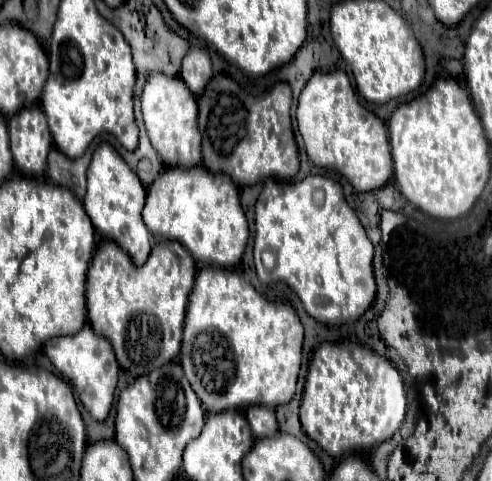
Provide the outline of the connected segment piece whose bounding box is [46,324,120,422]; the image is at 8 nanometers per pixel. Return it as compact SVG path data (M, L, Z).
M86 324L78 334L72 336L60 336L46 342L46 354L50 362L56 366L56 370L72 382L76 394L80 396L80 402L90 412L90 416L98 422L104 422L112 402L114 402L114 390L118 382L118 362L112 354L112 346L108 346L106 338L100 338L94 334L94 330Z

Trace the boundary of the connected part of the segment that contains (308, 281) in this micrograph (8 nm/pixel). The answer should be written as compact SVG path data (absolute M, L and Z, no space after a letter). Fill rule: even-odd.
M308 176L304 178L302 182L276 182L276 180L266 180L264 182L264 188L258 196L258 202L256 202L256 236L254 236L254 264L256 264L256 274L258 274L258 280L262 284L272 284L276 280L284 282L302 302L304 310L320 324L332 324L332 326L338 326L338 324L346 324L346 322L356 322L368 308L370 304L374 302L374 296L376 296L376 284L374 284L374 272L372 272L372 256L374 256L374 248L372 248L372 242L368 240L366 236L366 230L362 228L358 216L354 214L354 210L346 204L344 200L344 194L342 194L342 186L330 178L324 178L324 176ZM270 250L274 256L276 256L276 262L274 262L274 268L272 270L266 270L262 266L262 252Z

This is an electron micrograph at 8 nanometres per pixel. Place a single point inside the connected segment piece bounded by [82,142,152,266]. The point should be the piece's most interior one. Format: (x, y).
(115, 198)

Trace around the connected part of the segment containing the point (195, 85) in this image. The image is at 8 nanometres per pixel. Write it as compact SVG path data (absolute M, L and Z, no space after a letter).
M190 48L188 54L184 56L180 78L184 80L184 84L190 88L194 96L202 94L204 86L212 78L212 64L208 52L202 48Z

